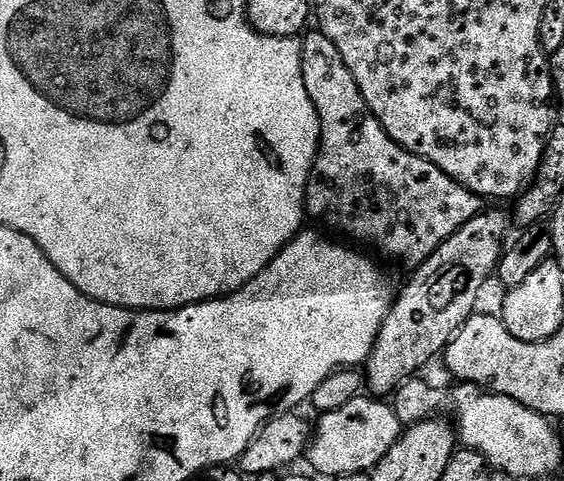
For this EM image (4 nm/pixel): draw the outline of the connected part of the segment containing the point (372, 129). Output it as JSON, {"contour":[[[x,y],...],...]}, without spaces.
{"contour":[[[311,32],[301,41],[301,71],[305,91],[309,91],[309,99],[313,99],[319,116],[319,153],[311,182],[307,184],[306,212],[337,232],[364,241],[368,250],[376,249],[395,261],[408,261],[411,267],[418,267],[445,239],[481,212],[484,198],[456,185],[445,171],[397,144],[369,111],[349,67],[345,67],[345,59],[341,59],[341,51],[324,33]]]}

